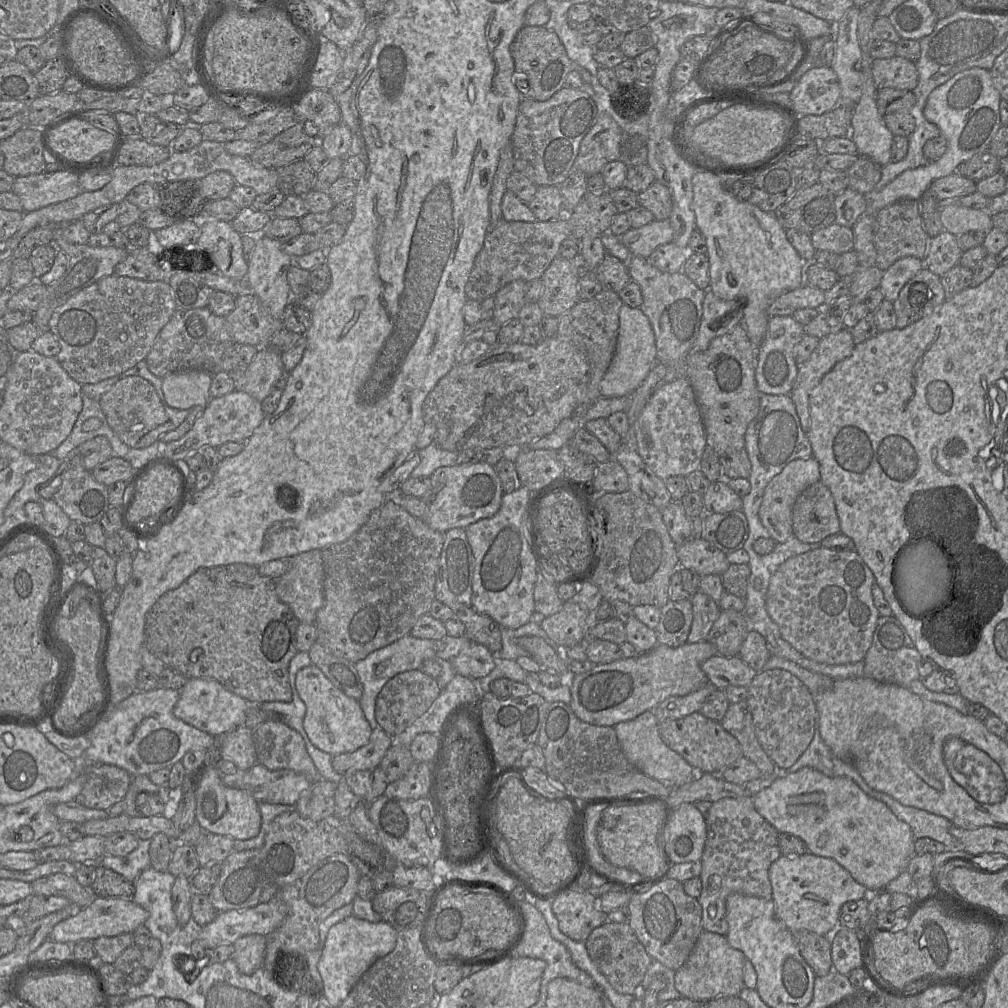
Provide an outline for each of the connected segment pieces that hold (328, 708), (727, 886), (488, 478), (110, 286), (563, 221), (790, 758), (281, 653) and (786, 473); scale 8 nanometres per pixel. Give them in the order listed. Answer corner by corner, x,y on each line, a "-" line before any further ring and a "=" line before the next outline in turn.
312,664
299,670
296,689
306,706
303,728
314,747
334,757
355,752
368,744
372,729
359,701
337,689
319,668
=
752,796
724,798
712,803
705,814
707,838
701,857
702,871
699,875
702,890
697,898
702,908
701,925
704,930
726,936
728,922
726,920
726,898
732,893
772,899
772,888
768,875
771,864
782,853
779,848
779,832
768,823
755,809
=
487,463
440,467
430,479
431,490
420,499
427,505
427,513
422,519
433,530
445,533
452,528
464,529
481,519
492,517
500,508
504,491
494,466
=
116,274
103,277
70,297
54,311
48,329
61,346
56,359
68,375
80,384
98,383
116,376
146,359
157,335
176,309
167,280
145,281
=
566,216
556,220
523,222
499,220
489,228
484,244
475,258
465,286
468,300
482,302
515,280
531,282
540,279
559,255
561,243
572,236
572,226
=
770,669
757,672
747,687
746,702
751,710
756,737
778,770
787,770
802,755
811,743
817,728
817,709
808,688
790,672
=
233,563
216,567
199,568
179,587
163,594
146,615
145,646
166,667
176,670
185,678
216,680
230,692
242,697
251,705
260,705
265,702
290,703
292,701
292,691
289,682
289,666
293,657
298,653
296,648
296,630
299,624
300,622
289,606
279,599
275,590
275,579
262,575
257,566
245,563
=
811,457
808,459
796,459
791,461
767,484
758,515
761,523
768,530
770,538
776,543
784,543
791,536
794,536
792,531
793,505
804,489
819,480
819,463
814,457

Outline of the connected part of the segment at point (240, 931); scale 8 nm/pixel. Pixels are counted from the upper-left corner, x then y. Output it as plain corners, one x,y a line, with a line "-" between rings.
275,896
267,903
259,903
249,909
230,910
219,912
215,919
204,926
198,935
199,941
204,943
208,950
221,945
233,945
239,938
251,934
267,936
278,928
287,915
287,907
279,896

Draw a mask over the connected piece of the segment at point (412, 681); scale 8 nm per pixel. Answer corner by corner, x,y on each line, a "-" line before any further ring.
421,670
396,675
385,684
376,699
375,719
379,728
394,739
429,710
440,692
437,679

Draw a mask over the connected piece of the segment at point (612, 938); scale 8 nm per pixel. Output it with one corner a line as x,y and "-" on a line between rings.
606,922
592,930
584,944
589,958
616,992
640,995
640,984
653,959
647,954
628,923

